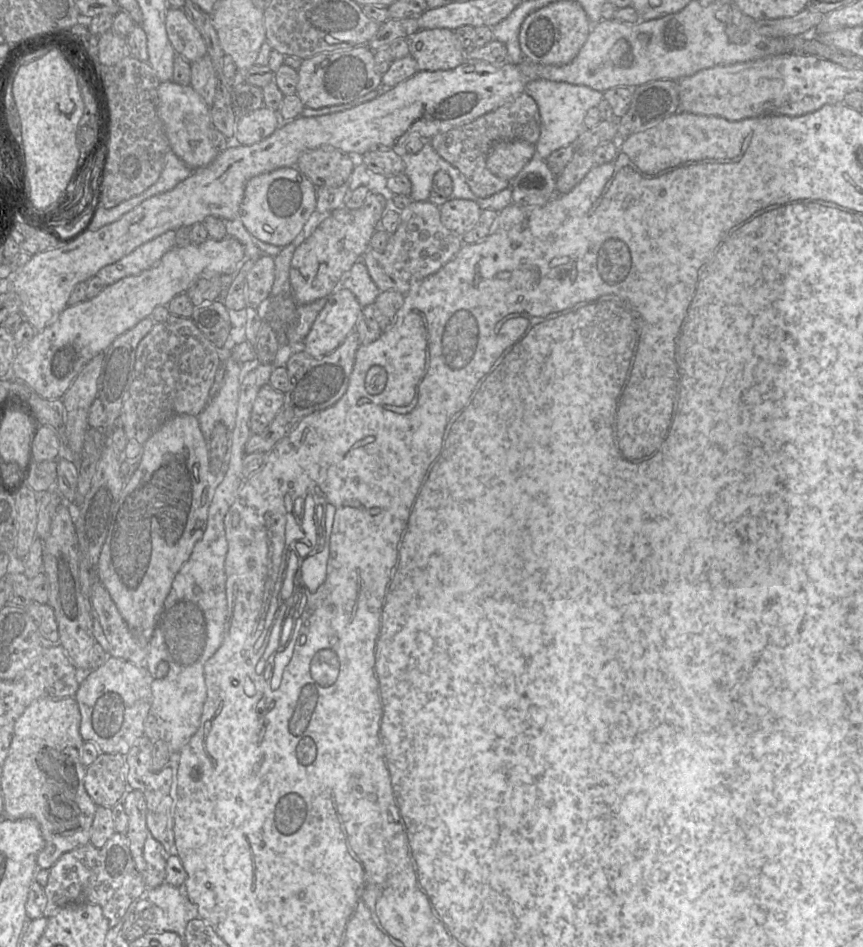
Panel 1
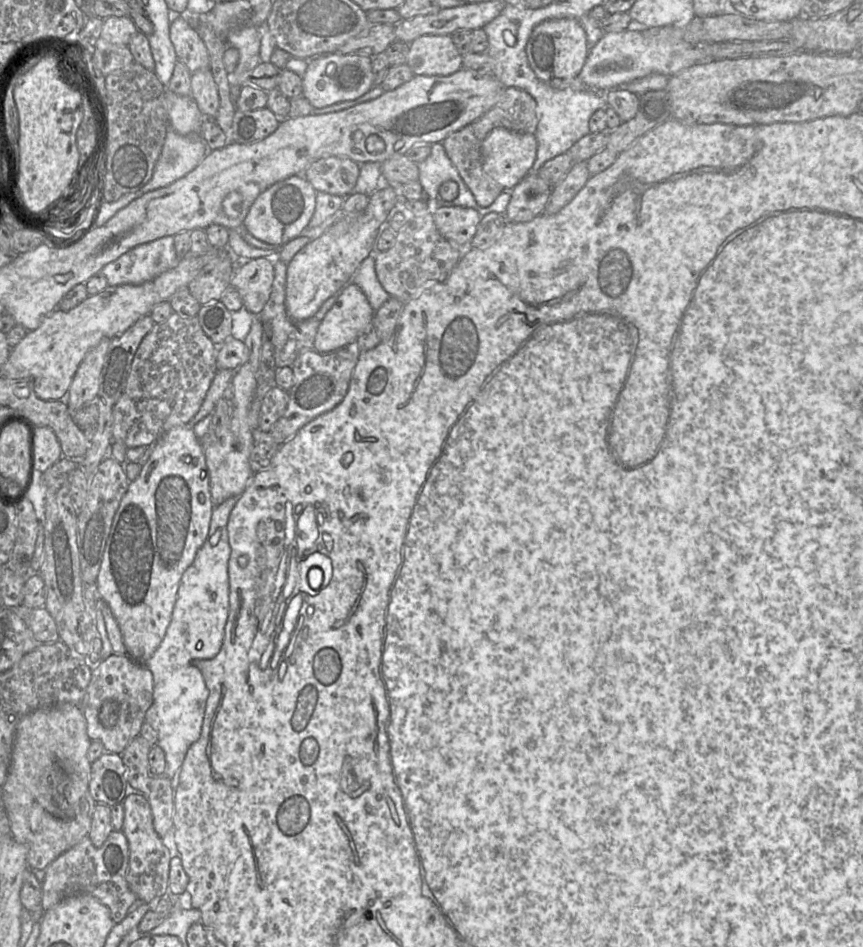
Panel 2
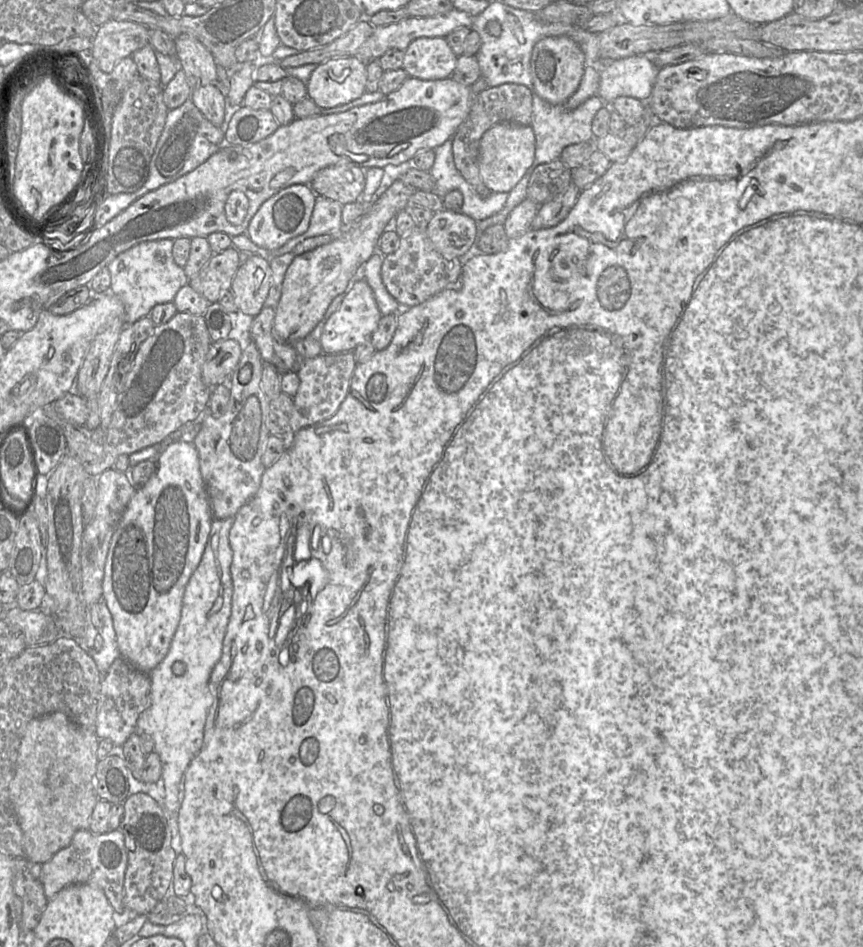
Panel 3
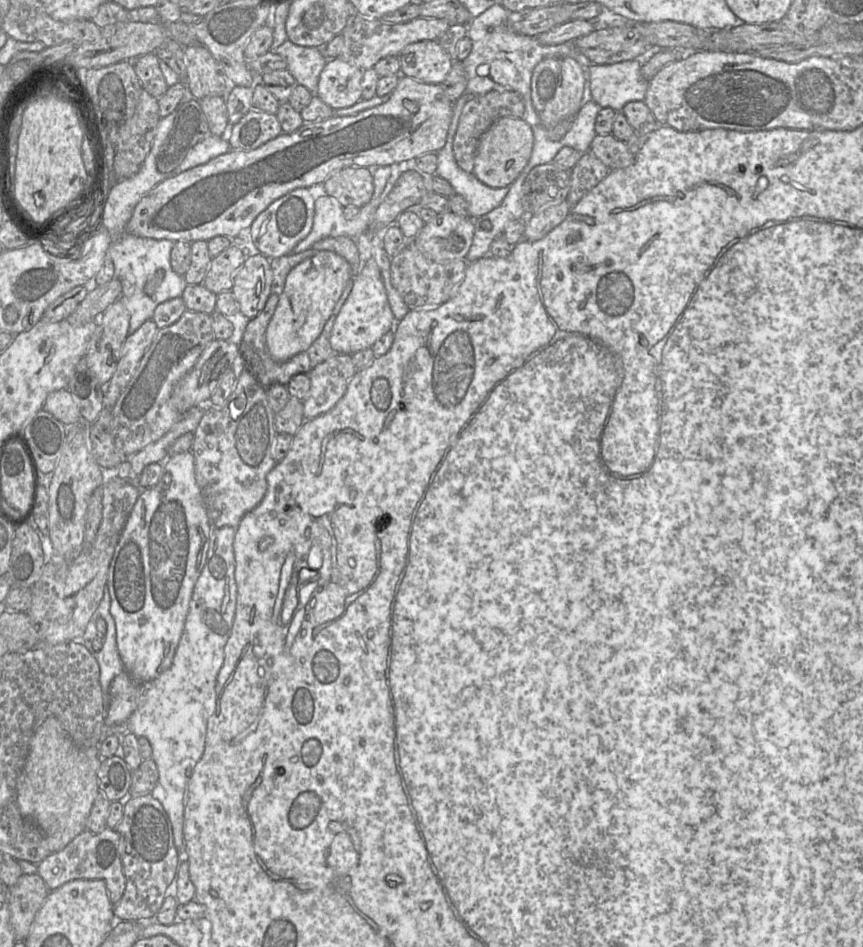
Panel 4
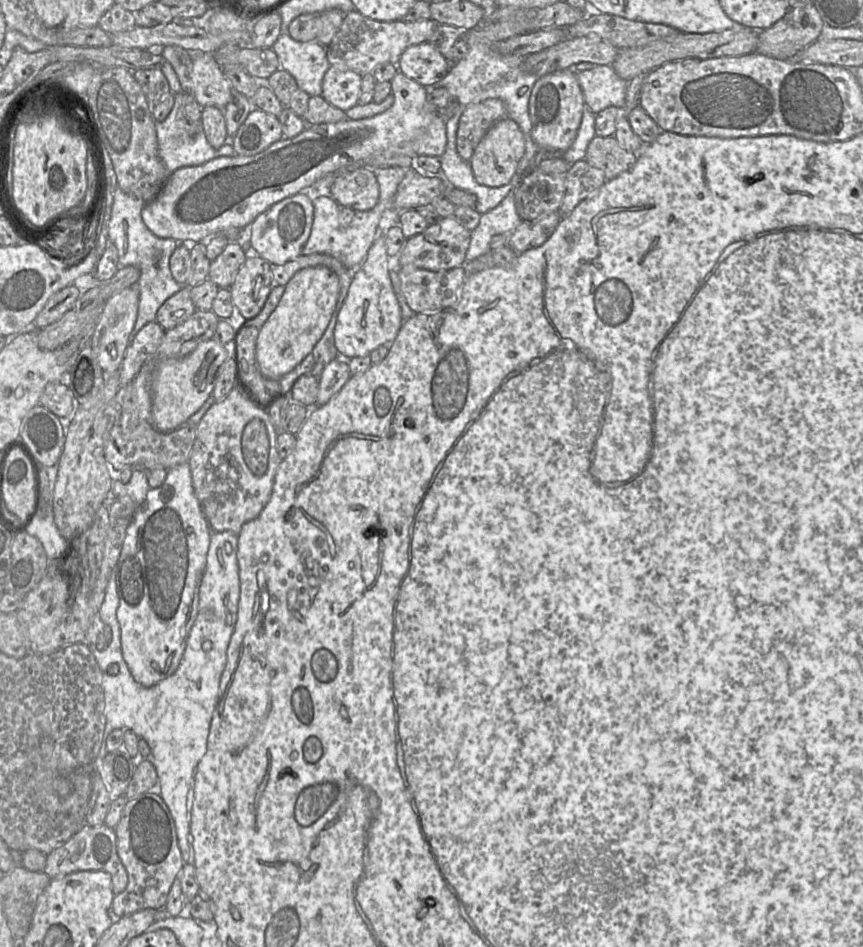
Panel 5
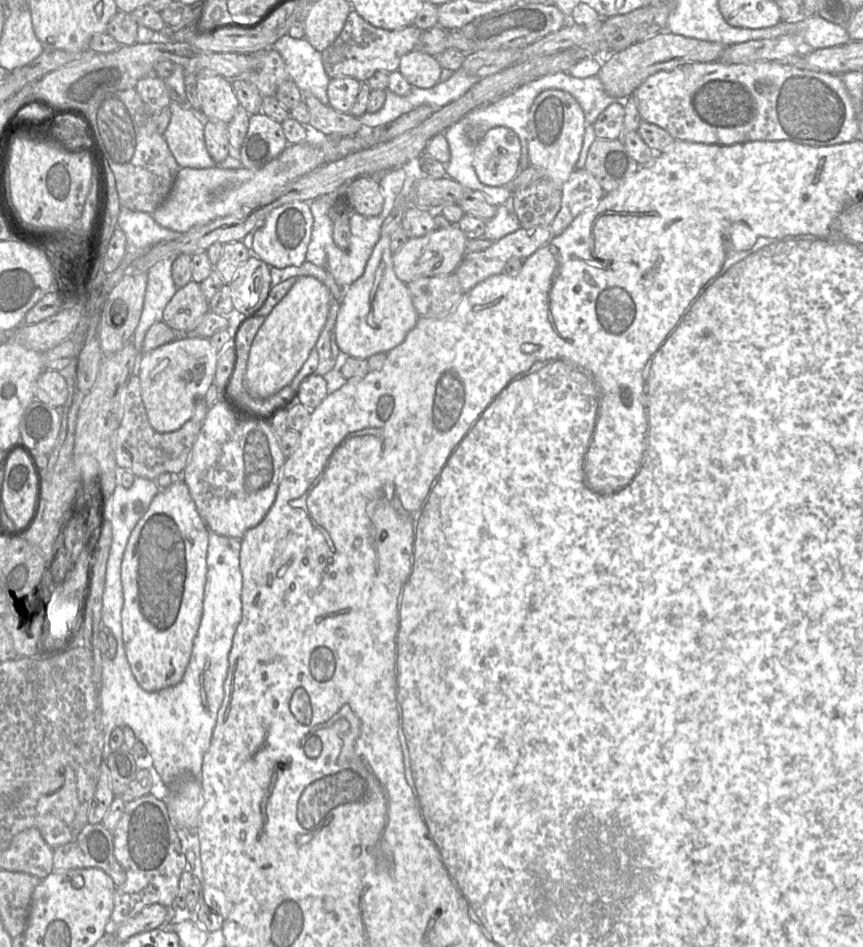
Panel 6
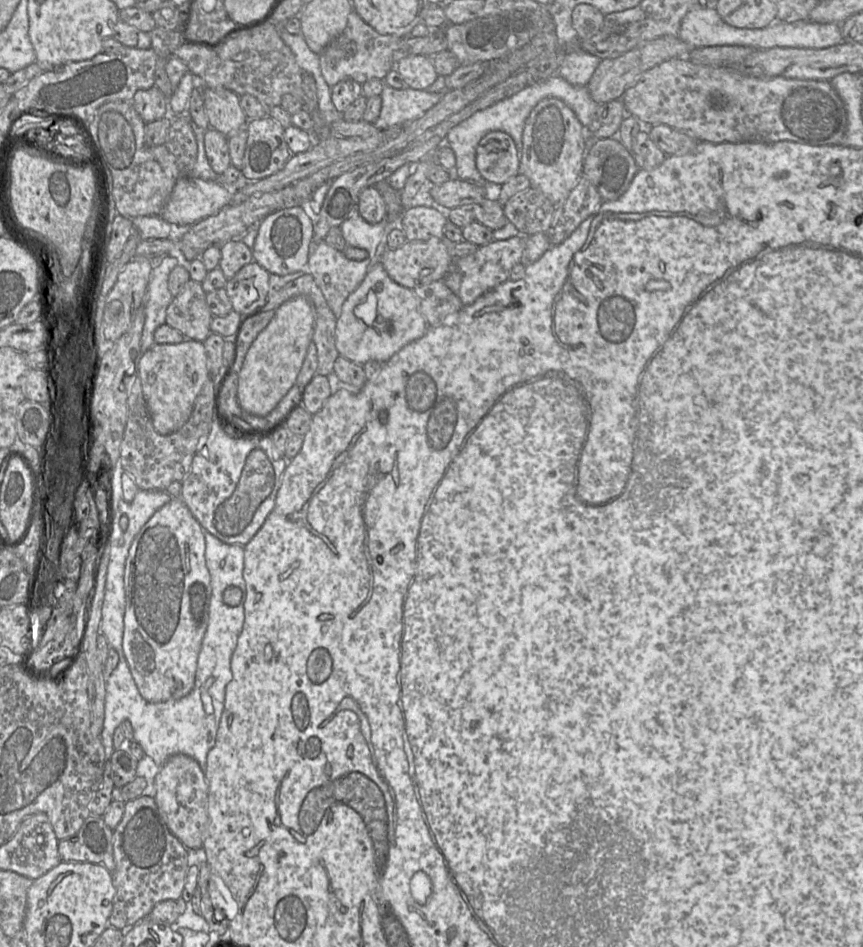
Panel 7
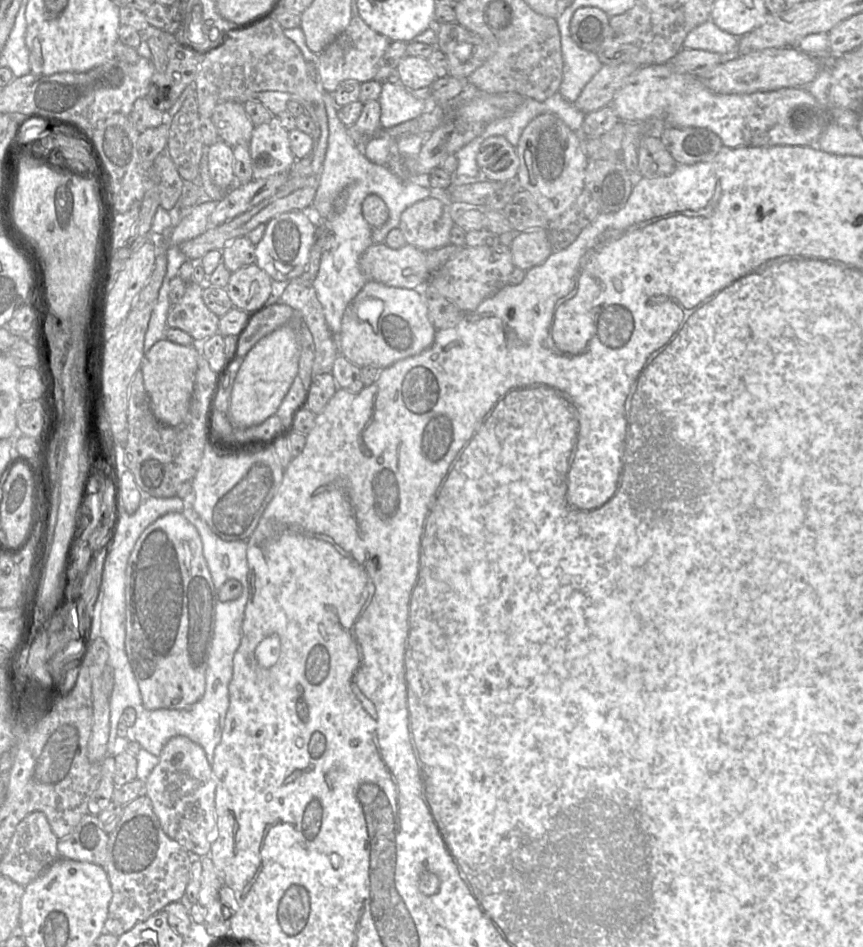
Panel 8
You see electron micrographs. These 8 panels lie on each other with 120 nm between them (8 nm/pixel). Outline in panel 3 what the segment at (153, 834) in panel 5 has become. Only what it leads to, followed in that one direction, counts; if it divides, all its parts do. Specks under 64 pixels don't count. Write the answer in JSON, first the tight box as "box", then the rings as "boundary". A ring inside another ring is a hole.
{"box":[118,792,177,915],"boundary":[[[142,792],[129,794],[123,805],[124,814],[118,828],[124,835],[128,855],[123,905],[126,910],[148,915],[168,895],[177,854],[171,847],[172,836],[163,806]]]}

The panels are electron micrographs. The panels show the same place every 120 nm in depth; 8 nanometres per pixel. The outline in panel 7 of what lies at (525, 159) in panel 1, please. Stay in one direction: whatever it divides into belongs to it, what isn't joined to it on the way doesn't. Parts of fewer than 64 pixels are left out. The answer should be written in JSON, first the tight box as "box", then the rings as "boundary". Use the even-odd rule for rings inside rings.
{"box":[476,131,519,185],"boundary":[[[491,131],[484,135],[476,149],[476,168],[488,182],[502,185],[519,173],[519,154],[510,135]]]}

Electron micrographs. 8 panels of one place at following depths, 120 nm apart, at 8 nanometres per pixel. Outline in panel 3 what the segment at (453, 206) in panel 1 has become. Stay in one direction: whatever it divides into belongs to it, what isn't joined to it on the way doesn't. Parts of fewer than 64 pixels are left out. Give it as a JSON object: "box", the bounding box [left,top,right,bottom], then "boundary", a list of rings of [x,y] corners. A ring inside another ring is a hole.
{"box":[426,212,477,259],"boundary":[[[433,212],[426,233],[433,248],[447,259],[467,258],[476,250],[477,222],[462,212]]]}

